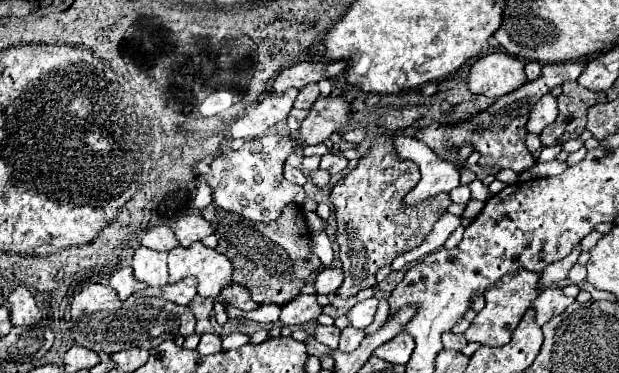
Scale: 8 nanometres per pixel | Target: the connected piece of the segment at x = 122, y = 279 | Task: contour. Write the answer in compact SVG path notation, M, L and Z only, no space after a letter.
M130 266L116 270L116 272L110 276L108 284L114 288L120 300L126 300L130 294L134 294L134 292L138 292L138 290L147 287L147 284L138 282L138 280L132 276L132 268L130 268Z

